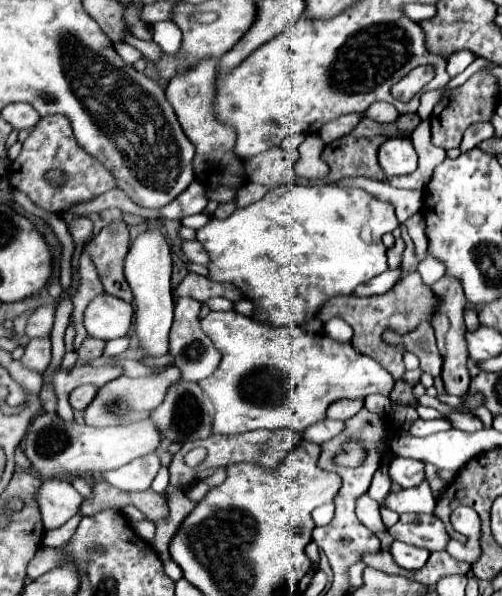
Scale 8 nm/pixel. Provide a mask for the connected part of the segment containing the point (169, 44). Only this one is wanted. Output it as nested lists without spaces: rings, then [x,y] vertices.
[[[161,21],[153,23],[153,41],[165,51],[165,53],[177,53],[181,47],[181,31],[173,21]]]

